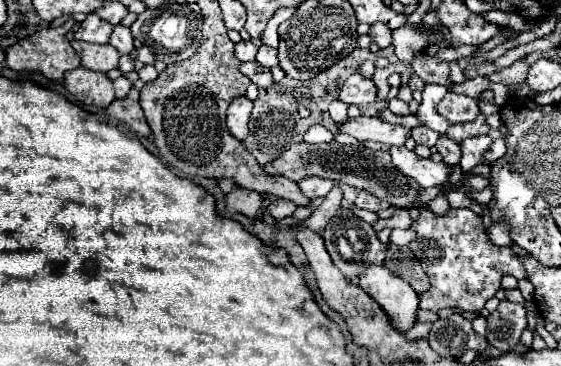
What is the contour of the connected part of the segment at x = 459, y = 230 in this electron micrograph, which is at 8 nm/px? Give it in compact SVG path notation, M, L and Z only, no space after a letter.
M425 207L419 209L419 219L415 219L409 227L415 231L417 239L409 245L409 249L419 259L431 281L429 291L419 297L421 309L439 311L445 307L459 307L463 311L479 313L485 307L485 301L501 289L503 275L513 275L515 279L527 277L525 265L515 257L511 247L497 247L485 235L481 225L481 217L477 217L471 209L449 209L445 215L435 215Z

